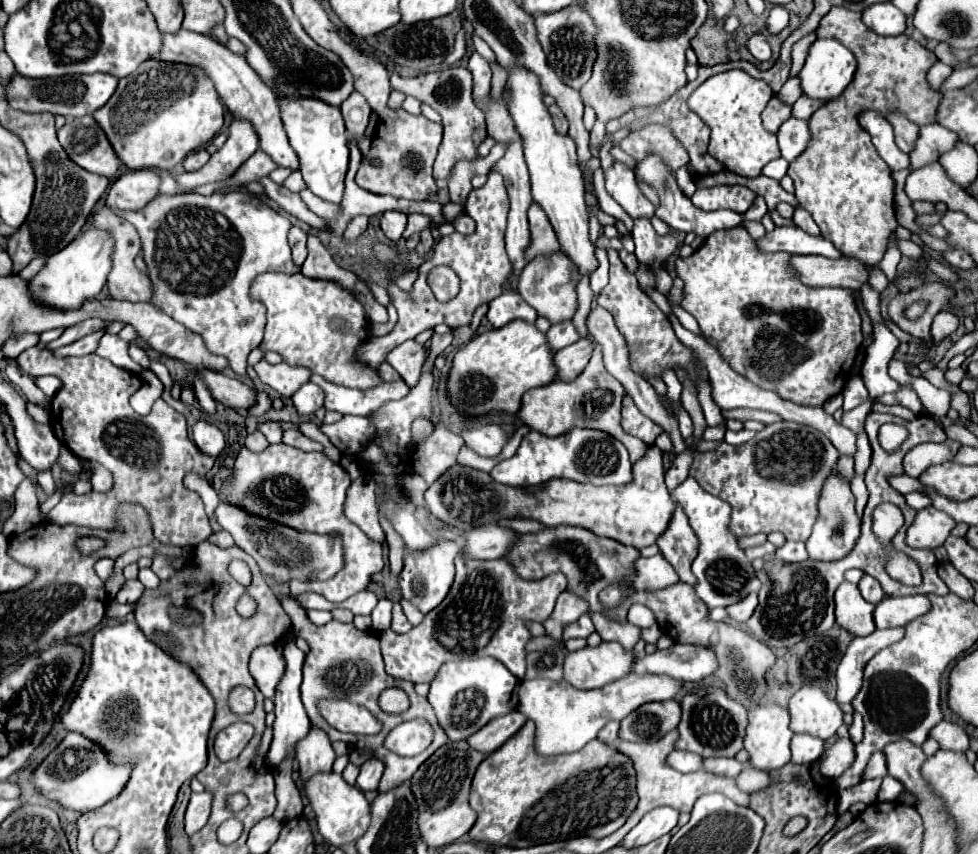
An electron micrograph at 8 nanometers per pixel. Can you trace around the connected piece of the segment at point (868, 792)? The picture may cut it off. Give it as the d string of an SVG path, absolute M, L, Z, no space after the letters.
M878 777L878 779L864 780L854 787L841 790L839 792L838 813L840 815L846 813L846 811L849 811L850 805L856 803L856 801L862 801L866 805L876 801L881 783L882 777Z

